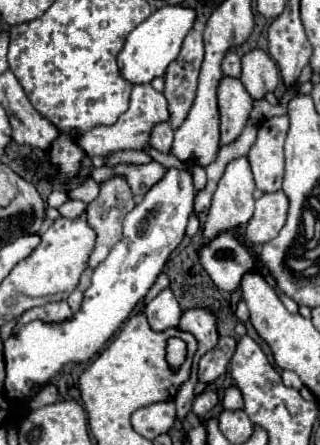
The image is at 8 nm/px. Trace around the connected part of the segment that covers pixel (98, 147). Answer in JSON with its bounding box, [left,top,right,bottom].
[80,85,168,157]

